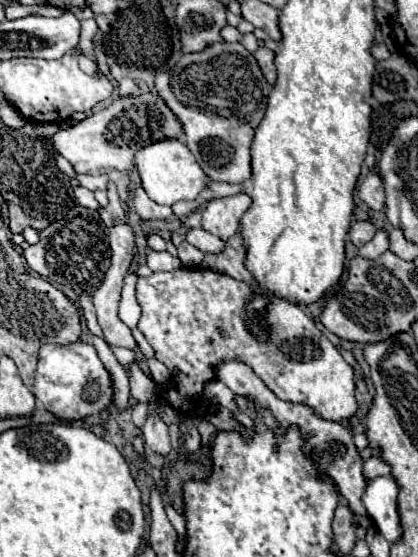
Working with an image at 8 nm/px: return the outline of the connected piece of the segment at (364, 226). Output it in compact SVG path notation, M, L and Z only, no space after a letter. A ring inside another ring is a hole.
M353 221L349 229L349 239L355 243L355 247L363 247L369 239L375 235L375 225L371 221Z

